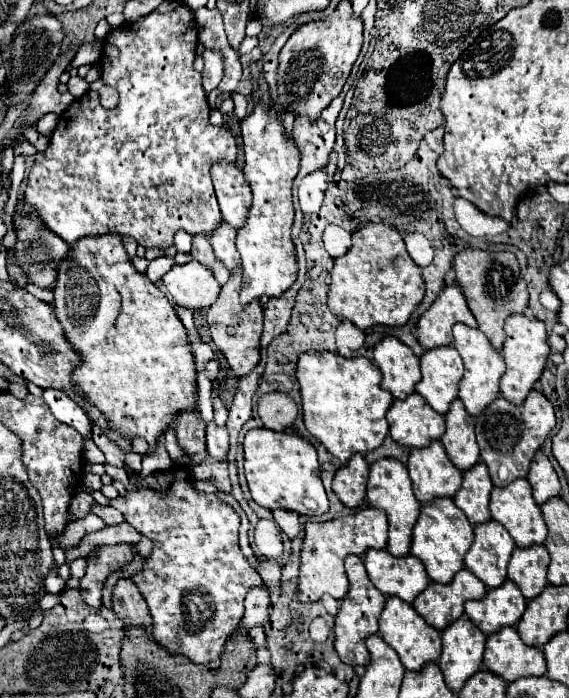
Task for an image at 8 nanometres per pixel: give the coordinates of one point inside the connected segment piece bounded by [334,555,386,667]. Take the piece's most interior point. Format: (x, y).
(357, 619)

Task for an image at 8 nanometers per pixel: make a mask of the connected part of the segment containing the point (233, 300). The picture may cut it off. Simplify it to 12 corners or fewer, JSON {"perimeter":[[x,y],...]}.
{"perimeter":[[242,267],[206,315],[212,341],[238,377],[260,361],[264,309],[240,305]]}

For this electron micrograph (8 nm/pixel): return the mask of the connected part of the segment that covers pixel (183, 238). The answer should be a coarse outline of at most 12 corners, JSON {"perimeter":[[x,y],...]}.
{"perimeter":[[184,230],[174,236],[178,252],[189,253],[192,236]]}

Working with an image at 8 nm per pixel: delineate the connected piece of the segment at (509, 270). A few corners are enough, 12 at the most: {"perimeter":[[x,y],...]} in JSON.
{"perimeter":[[462,249],[456,283],[500,351],[504,321],[528,307],[516,255]]}

